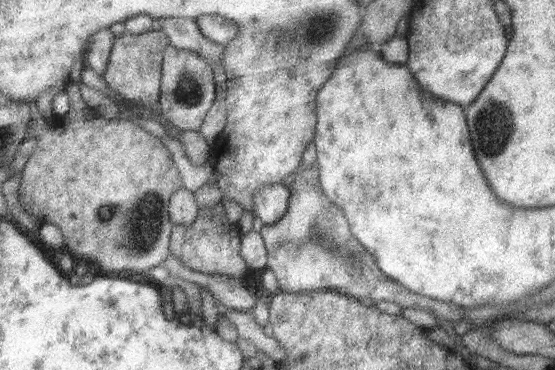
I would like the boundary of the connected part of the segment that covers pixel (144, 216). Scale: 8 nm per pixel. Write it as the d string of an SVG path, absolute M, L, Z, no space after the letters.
M85 99L78 104L78 112L72 110L68 116L66 116L66 122L63 122L62 126L53 125L52 120L44 118L40 114L40 110L36 109L34 114L34 132L36 136L40 138L40 145L32 159L27 164L27 167L23 171L23 179L21 182L21 203L25 207L25 210L33 213L41 218L46 223L54 223L65 232L66 238L70 248L74 254L84 254L84 256L90 256L92 260L98 262L100 268L106 268L108 272L124 272L124 270L134 270L134 272L144 272L148 274L149 270L156 268L156 266L165 265L166 260L170 258L170 254L173 252L173 232L177 227L173 221L172 213L170 212L172 199L178 192L182 191L185 184L185 177L181 172L181 168L178 166L177 160L174 158L173 152L170 148L166 147L166 143L159 136L156 136L153 132L146 130L142 125L132 121L130 118L124 116L120 118L109 119L101 116L90 117L91 106L85 101Z

